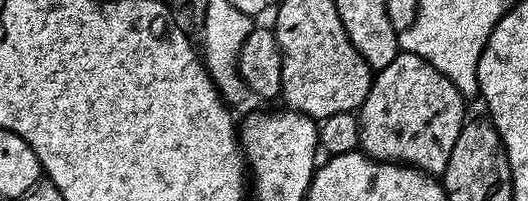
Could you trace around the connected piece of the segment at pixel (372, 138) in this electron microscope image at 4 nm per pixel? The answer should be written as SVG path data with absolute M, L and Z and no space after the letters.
M398 51L391 66L374 75L367 98L361 103L360 151L373 160L407 164L430 176L444 177L455 138L467 122L465 104L466 97L435 66L415 54Z

